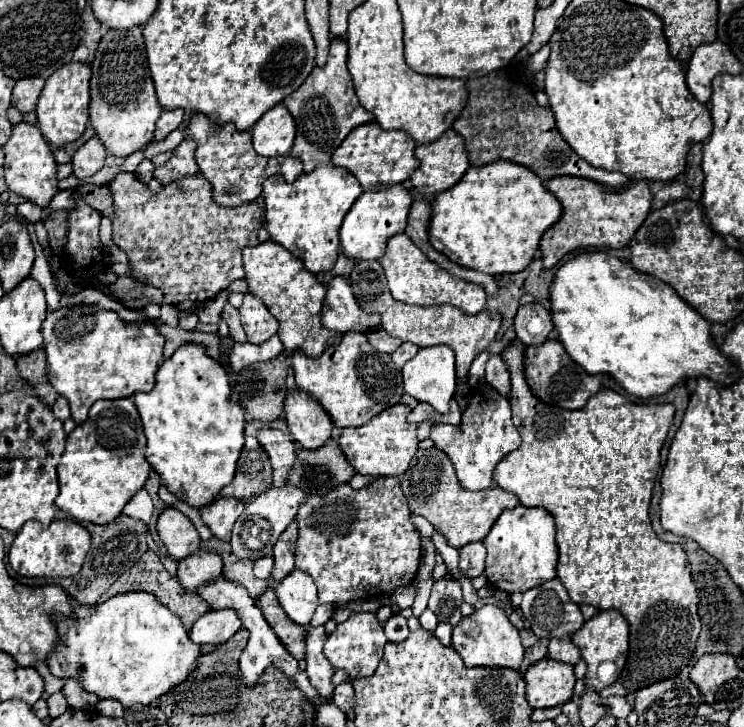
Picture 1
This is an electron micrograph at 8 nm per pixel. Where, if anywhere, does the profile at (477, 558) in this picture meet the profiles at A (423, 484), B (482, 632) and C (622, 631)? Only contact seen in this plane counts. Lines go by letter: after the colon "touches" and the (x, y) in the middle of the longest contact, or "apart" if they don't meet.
A: touches (469, 542)
B: apart
C: apart

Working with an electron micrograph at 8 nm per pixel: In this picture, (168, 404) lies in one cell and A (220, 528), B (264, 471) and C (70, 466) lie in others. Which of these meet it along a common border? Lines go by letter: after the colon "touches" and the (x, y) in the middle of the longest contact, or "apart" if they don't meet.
A: touches (209, 503)
B: touches (235, 467)
C: touches (143, 432)

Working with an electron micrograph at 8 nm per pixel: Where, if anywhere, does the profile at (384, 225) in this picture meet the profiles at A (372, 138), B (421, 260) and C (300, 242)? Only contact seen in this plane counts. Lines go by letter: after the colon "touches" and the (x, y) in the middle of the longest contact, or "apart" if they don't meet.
A: touches (383, 184)
B: touches (387, 243)
C: touches (343, 219)

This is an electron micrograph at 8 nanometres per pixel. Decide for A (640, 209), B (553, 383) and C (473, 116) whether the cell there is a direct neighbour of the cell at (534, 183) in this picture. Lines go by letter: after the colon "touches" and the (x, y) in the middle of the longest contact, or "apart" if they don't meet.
A: touches (559, 215)
B: apart
C: touches (513, 162)

